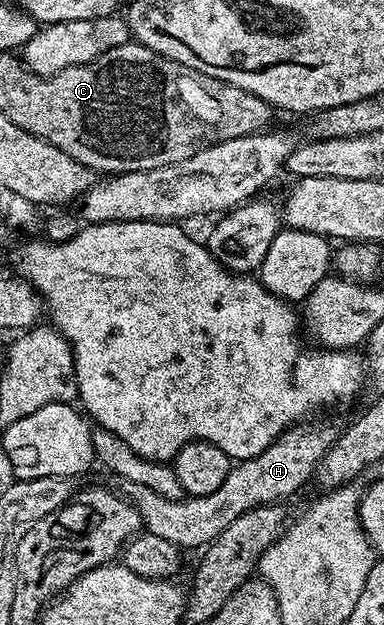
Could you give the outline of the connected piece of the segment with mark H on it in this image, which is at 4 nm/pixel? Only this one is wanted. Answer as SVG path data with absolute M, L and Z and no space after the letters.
M313 421L288 427L274 443L263 449L263 453L230 466L227 481L223 481L215 493L207 493L207 497L191 495L181 500L168 500L144 485L120 478L116 480L116 490L139 513L141 526L148 534L163 537L163 541L171 541L171 545L182 549L204 549L231 525L231 521L243 517L243 513L256 507L280 504L285 501L281 499L291 498L308 479L314 478L321 459L337 440L339 431L329 423L309 422Z

